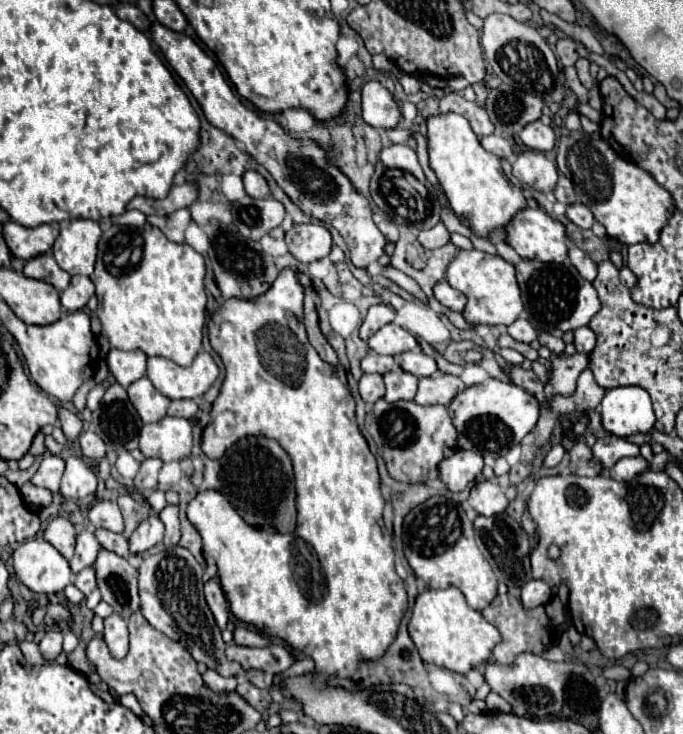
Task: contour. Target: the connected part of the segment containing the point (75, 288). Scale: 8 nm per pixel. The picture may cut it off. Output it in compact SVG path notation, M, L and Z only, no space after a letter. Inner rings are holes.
M73 276L69 288L65 288L61 292L61 304L69 312L81 310L81 308L87 306L87 302L93 294L95 294L95 286L89 280L89 276Z

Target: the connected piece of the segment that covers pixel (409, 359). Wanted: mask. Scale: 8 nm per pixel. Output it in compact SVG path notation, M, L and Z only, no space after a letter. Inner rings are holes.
M407 350L397 356L399 366L415 376L431 376L437 370L437 364L433 358L425 356L421 350Z

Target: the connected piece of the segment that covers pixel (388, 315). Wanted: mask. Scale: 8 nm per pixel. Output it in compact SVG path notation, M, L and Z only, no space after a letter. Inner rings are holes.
M387 304L371 306L369 312L367 312L367 318L363 320L363 326L361 326L361 340L367 340L381 326L393 322L393 318L395 318L395 310L391 306L387 306Z

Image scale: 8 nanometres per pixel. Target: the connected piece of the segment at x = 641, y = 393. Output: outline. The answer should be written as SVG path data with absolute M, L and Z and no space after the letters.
M621 386L607 390L601 400L601 426L605 432L615 436L633 436L637 432L651 432L655 424L655 414L651 408L649 394L639 386Z

